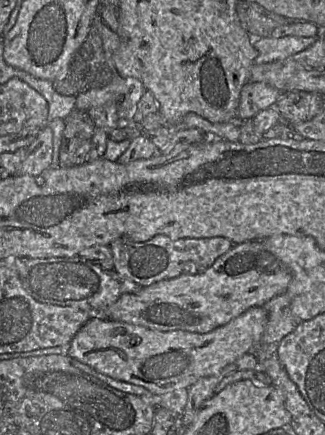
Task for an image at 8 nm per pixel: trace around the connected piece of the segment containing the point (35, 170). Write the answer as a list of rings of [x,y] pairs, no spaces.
[[[48,125],[42,127],[36,139],[26,148],[26,156],[18,173],[37,176],[49,169],[53,159],[53,132]]]

